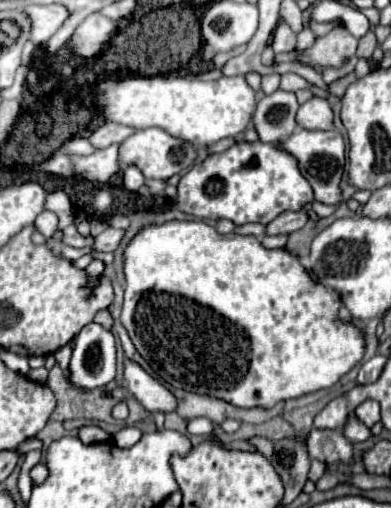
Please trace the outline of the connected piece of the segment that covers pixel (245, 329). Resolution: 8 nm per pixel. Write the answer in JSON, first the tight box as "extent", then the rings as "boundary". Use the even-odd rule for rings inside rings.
{"extent":[120,221,366,409],"boundary":[[[168,221],[164,225],[152,225],[142,229],[126,247],[124,273],[126,273],[126,289],[124,289],[124,309],[122,309],[120,321],[126,327],[138,353],[150,363],[154,373],[158,373],[172,387],[180,387],[198,395],[216,397],[242,409],[254,409],[254,407],[270,409],[278,401],[298,399],[318,389],[332,387],[334,383],[338,383],[342,375],[346,375],[352,367],[356,367],[366,353],[364,331],[352,321],[340,319],[340,309],[344,307],[342,297],[328,291],[328,287],[320,285],[318,281],[314,281],[310,273],[302,267],[298,255],[290,255],[290,251],[286,251],[284,247],[266,249],[252,235],[238,235],[238,233],[222,235],[216,231],[216,227],[204,221]]]}

